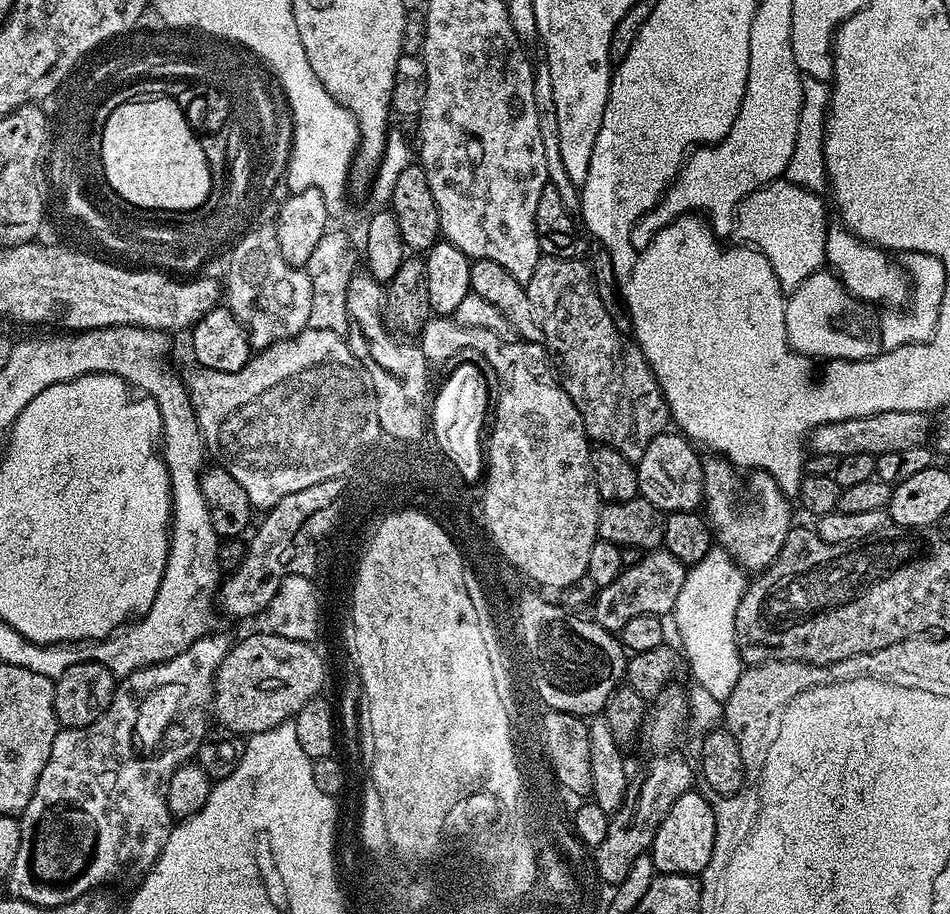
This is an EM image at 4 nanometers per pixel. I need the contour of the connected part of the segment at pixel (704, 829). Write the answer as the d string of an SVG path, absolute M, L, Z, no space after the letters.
M696 790L682 794L682 798L678 798L678 802L670 806L670 814L662 818L658 834L654 834L650 855L657 873L696 876L703 872L714 850L715 826L715 810L711 799L699 796Z

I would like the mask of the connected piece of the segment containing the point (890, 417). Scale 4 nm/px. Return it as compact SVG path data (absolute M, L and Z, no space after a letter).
M890 410L858 418L846 418L830 422L812 429L806 444L815 454L870 454L878 457L891 454L893 450L910 450L911 447L923 448L929 443L933 431L933 421L927 411L911 412L910 410Z

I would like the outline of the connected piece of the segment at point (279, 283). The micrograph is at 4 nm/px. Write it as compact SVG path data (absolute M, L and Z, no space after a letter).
M262 226L261 230L246 234L231 249L232 261L228 264L226 307L248 329L253 349L263 350L279 340L289 340L284 328L290 324L292 312L310 312L311 280L304 268L295 268L278 250L275 227Z

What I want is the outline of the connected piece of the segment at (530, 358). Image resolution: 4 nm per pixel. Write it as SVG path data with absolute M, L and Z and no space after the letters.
M432 318L424 325L424 328L418 334L418 343L420 349L424 352L424 357L430 362L436 360L448 360L455 354L459 348L469 348L472 352L481 352L484 355L486 363L492 367L492 372L496 375L496 380L500 383L500 389L494 392L494 414L496 410L496 421L491 421L492 437L486 440L486 472L488 468L488 486L484 489L482 496L488 499L488 517L491 521L492 528L496 528L496 540L500 540L500 548L503 549L517 570L524 575L529 581L537 580L540 584L545 584L548 588L566 589L574 582L578 582L586 575L587 563L591 547L598 539L598 518L600 517L600 509L602 501L596 483L592 477L592 453L590 451L590 441L588 431L584 429L582 422L582 414L578 414L578 410L574 406L574 402L568 397L568 393L563 387L552 377L552 372L548 369L548 364L543 360L546 356L546 348L543 343L529 342L523 338L511 338L512 340L504 340L501 333L491 332L490 330L474 330L473 328L463 328L458 326L456 321L451 318Z

